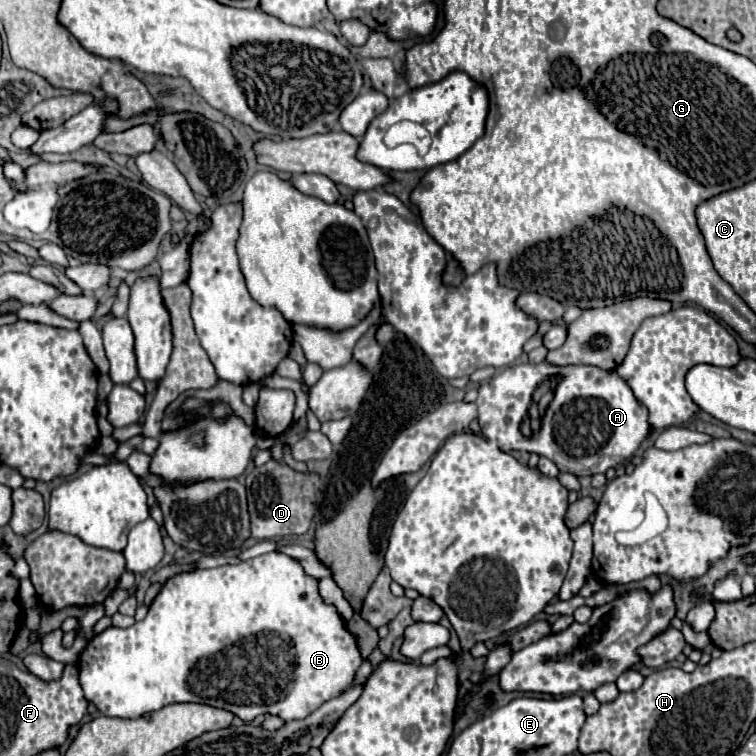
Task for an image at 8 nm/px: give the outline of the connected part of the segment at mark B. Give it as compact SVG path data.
M271 552L271 554L263 554L263 556L257 556L257 558L245 560L237 566L193 570L189 574L173 576L171 580L165 582L165 586L161 588L161 592L157 594L157 598L149 606L149 614L145 616L145 620L135 622L131 628L125 628L125 630L109 626L105 632L101 632L93 640L89 640L89 644L83 650L81 660L79 660L79 680L81 680L81 686L83 686L85 698L89 702L93 702L99 708L99 712L105 714L105 716L139 718L139 716L143 716L147 712L155 712L155 710L159 710L167 704L201 702L201 704L209 704L209 706L215 706L215 708L229 710L235 716L239 716L243 722L251 722L255 716L265 714L265 712L281 716L283 720L297 720L297 718L309 716L323 702L327 702L327 700L339 696L343 690L347 690L351 686L353 676L355 676L357 668L361 666L361 662L363 662L363 658L357 650L355 638L343 626L341 616L337 616L337 612L333 612L333 608L323 604L323 600L317 592L317 580L311 578L311 576L305 576L305 572L297 564L297 560L293 560L285 554L279 554L279 552Z

